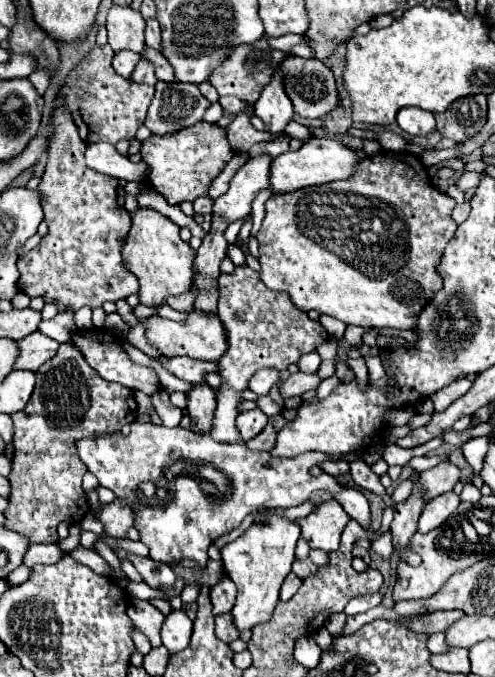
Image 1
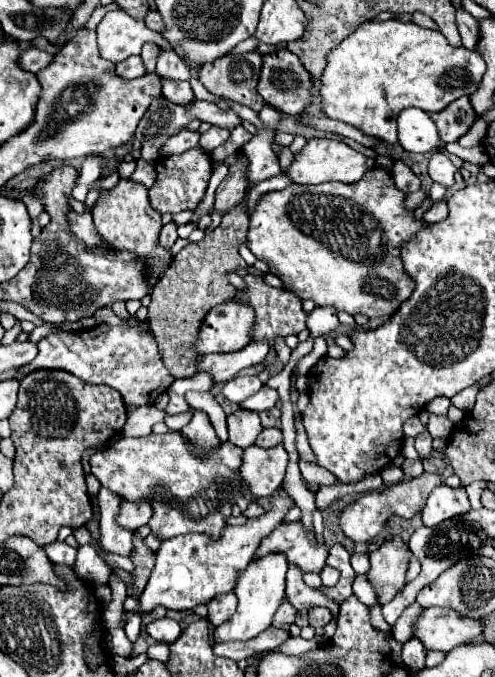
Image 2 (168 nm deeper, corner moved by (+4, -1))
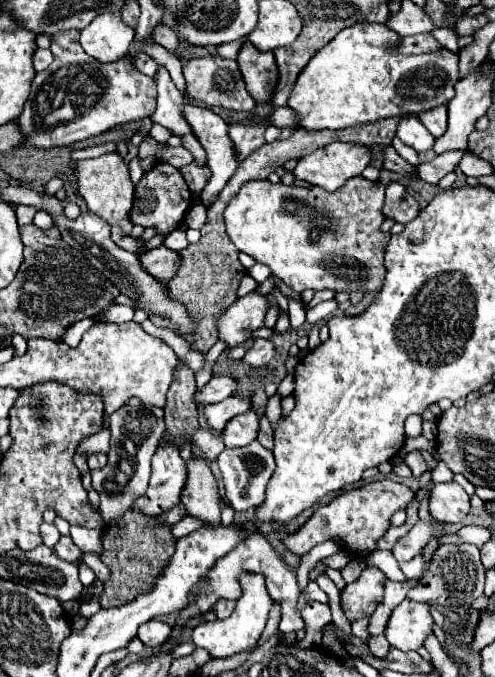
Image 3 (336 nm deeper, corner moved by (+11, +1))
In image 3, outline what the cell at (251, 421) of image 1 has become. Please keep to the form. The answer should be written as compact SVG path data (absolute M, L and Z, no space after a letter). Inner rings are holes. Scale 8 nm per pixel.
M250 409L244 415L230 419L222 431L226 447L246 447L258 435L258 415Z

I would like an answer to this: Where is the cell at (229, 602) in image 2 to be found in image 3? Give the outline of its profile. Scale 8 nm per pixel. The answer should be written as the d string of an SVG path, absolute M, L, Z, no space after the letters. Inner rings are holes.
M222 599L222 601L218 601L218 603L216 603L214 613L216 613L216 617L218 617L218 619L226 619L226 617L230 617L230 615L232 615L234 607L236 607L236 601Z

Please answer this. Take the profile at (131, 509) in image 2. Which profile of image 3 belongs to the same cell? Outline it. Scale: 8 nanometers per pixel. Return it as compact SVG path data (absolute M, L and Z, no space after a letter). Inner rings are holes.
M172 443L156 451L151 461L151 476L144 497L134 501L134 507L146 515L158 515L180 503L180 493L186 483L186 463Z

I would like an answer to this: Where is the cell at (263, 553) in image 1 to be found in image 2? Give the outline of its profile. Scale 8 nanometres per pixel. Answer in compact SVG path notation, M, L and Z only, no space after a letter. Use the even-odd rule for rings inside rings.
M269 553L265 557L253 559L247 565L247 569L239 571L239 577L237 577L237 583L233 589L239 599L239 605L231 619L227 619L223 625L213 629L215 643L235 641L235 639L249 641L249 639L257 637L261 631L265 631L271 625L273 615L285 595L285 573L287 573L287 557L283 557L283 553Z

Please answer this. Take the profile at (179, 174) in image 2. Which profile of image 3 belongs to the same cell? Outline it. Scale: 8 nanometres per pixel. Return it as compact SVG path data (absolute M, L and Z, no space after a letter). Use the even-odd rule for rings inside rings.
M156 163L148 173L142 175L136 185L136 203L132 205L132 223L146 227L154 227L158 233L168 235L178 229L184 221L184 213L192 203L192 195L188 191L186 181L180 171L168 163Z

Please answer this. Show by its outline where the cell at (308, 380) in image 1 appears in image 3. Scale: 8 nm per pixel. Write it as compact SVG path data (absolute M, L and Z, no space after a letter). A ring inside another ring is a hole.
M228 397L228 399L220 401L220 403L206 405L206 407L204 407L204 419L206 419L206 423L208 423L208 427L210 427L212 431L222 431L224 425L226 425L232 417L236 417L236 415L248 411L248 409L252 409L252 401L250 401L250 399Z

